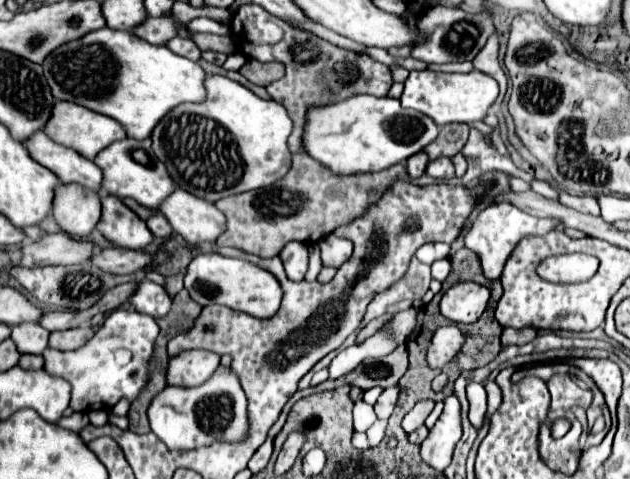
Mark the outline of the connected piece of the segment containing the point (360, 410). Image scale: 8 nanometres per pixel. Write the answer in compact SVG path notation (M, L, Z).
M357 400L355 408L353 408L353 428L355 432L367 432L367 428L377 420L375 410L371 404Z

